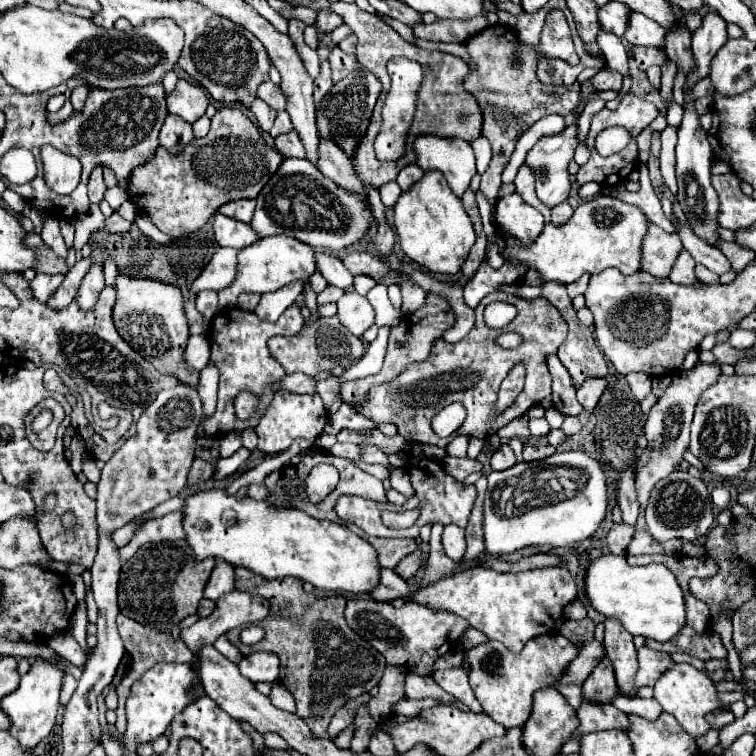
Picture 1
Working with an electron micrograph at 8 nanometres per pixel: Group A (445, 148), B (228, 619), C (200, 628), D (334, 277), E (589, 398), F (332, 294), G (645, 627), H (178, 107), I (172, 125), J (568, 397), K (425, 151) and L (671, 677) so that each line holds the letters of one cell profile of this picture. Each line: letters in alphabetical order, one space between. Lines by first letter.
A K
B C
D
E
F
G
H
I
J
L

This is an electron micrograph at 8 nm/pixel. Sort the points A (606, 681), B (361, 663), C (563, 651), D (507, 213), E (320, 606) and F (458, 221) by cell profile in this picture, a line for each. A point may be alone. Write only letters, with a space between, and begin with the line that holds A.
A
B E
C
D
F

